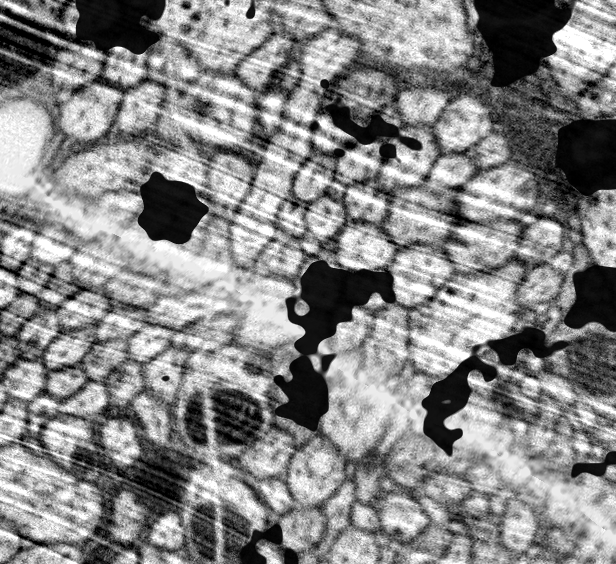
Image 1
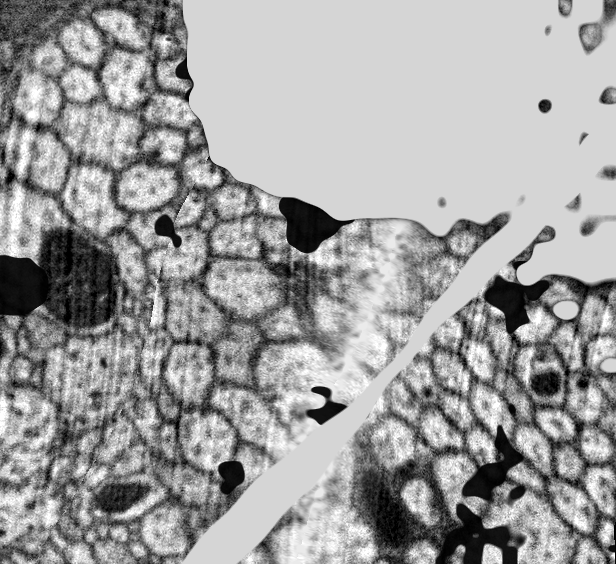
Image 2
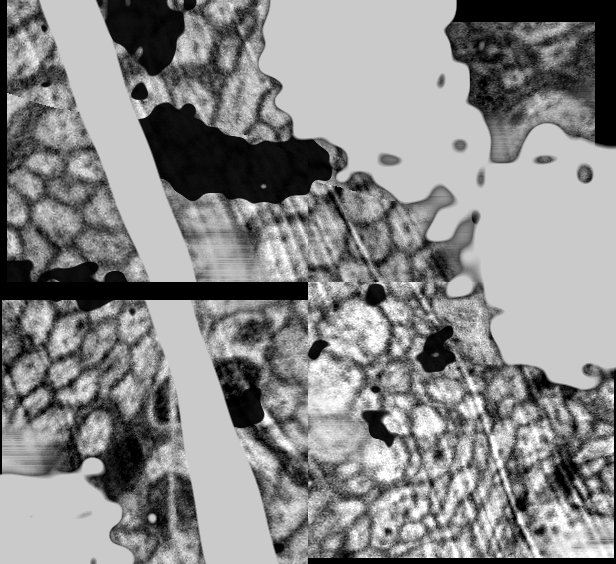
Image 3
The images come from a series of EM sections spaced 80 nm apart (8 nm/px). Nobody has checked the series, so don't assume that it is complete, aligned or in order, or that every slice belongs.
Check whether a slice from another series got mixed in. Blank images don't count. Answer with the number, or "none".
none

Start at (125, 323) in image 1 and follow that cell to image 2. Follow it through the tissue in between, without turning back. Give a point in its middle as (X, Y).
(407, 330)

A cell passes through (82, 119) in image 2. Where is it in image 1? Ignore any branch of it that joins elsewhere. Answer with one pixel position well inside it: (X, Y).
(420, 216)

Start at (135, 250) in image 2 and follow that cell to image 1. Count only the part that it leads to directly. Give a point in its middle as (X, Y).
(387, 351)

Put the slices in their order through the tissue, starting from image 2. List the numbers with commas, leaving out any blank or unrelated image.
2, 3, 1

